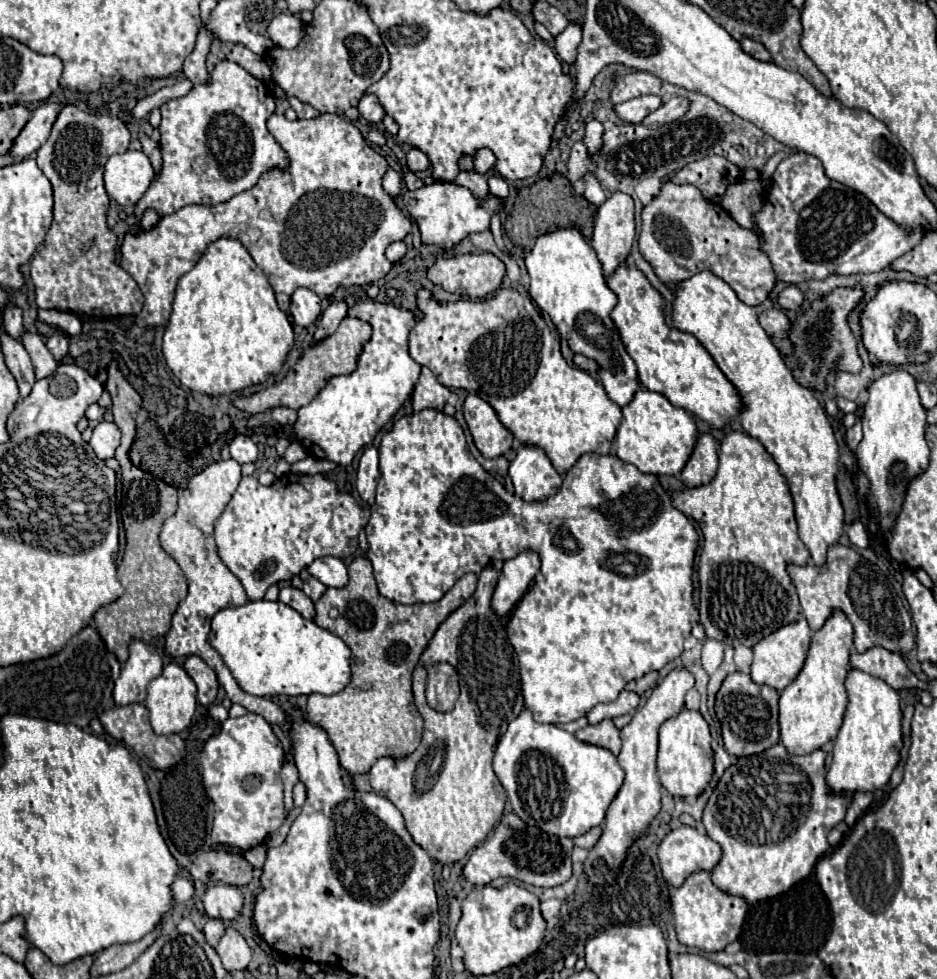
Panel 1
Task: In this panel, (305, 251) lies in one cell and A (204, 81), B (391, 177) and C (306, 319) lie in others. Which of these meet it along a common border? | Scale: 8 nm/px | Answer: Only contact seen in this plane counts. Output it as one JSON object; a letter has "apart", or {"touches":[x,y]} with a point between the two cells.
{"A":{"touches":[252,185]},"B":{"touches":[383,186]},"C":{"touches":[307,289]}}

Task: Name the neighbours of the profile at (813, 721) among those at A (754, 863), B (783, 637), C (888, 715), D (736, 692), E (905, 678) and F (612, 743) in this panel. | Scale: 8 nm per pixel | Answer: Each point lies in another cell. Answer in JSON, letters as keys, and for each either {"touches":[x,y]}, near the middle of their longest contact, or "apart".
{"A":{"touches":[797,755]},"B":{"touches":[802,667]},"C":{"touches":[845,706]},"D":{"touches":[778,717]},"E":{"touches":[849,659]},"F":"apart"}

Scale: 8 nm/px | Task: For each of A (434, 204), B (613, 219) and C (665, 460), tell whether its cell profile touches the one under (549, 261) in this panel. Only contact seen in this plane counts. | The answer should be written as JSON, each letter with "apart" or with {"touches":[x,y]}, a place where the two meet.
{"A":"apart","B":{"touches":[598,259]},"C":{"touches":[632,397]}}

